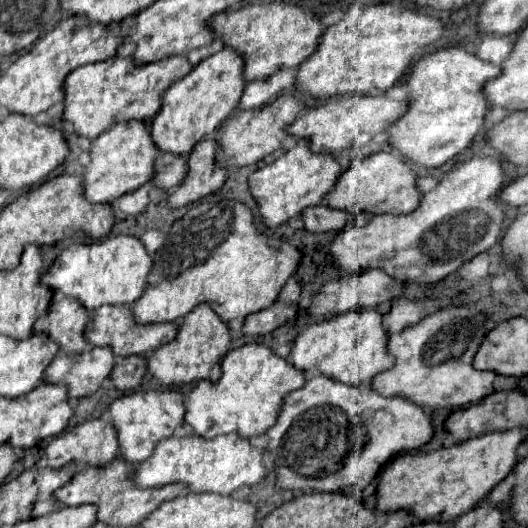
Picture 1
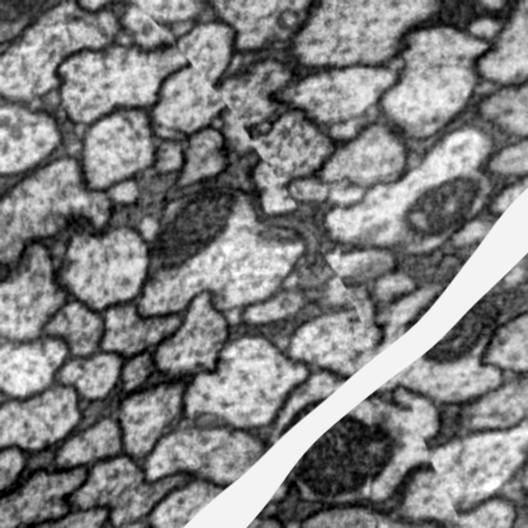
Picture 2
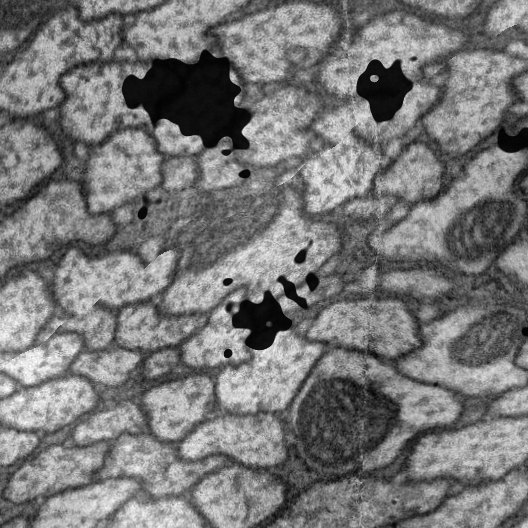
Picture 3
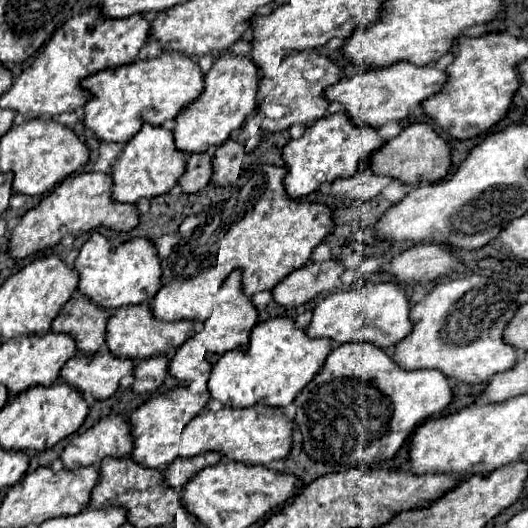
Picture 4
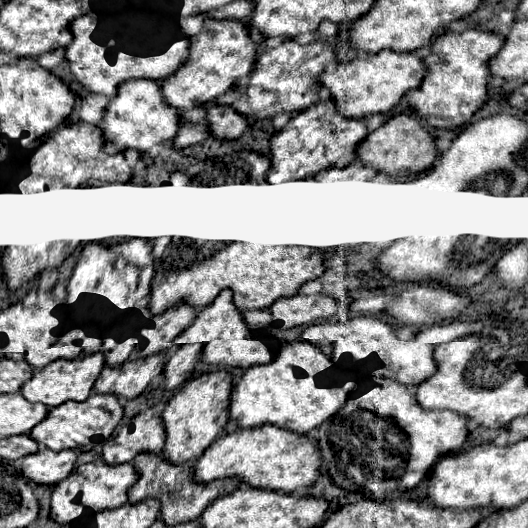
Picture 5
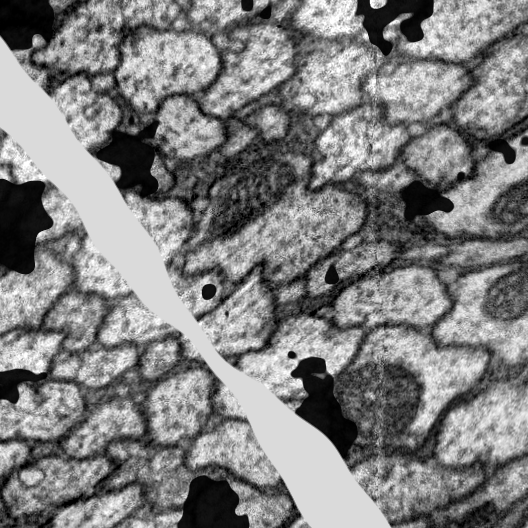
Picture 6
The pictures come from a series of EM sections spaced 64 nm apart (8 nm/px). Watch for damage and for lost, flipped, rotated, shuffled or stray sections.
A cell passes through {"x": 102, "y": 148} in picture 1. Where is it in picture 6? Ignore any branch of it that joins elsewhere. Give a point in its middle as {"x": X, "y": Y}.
{"x": 182, "y": 131}

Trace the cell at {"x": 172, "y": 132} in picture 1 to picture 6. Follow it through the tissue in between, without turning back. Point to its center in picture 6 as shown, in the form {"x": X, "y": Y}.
{"x": 261, "y": 68}

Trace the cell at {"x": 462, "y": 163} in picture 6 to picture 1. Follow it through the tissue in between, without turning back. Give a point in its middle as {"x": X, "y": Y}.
{"x": 383, "y": 184}

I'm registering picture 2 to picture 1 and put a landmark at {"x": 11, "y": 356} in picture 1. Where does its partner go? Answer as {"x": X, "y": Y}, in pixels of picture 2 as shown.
{"x": 15, "y": 364}

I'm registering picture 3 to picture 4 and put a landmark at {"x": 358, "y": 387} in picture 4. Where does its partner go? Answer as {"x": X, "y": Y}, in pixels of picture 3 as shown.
{"x": 360, "y": 388}

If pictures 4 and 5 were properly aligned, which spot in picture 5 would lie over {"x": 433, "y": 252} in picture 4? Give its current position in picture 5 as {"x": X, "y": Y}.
{"x": 416, "y": 297}

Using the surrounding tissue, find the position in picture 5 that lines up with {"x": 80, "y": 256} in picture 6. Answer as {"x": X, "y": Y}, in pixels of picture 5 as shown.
{"x": 82, "y": 280}

